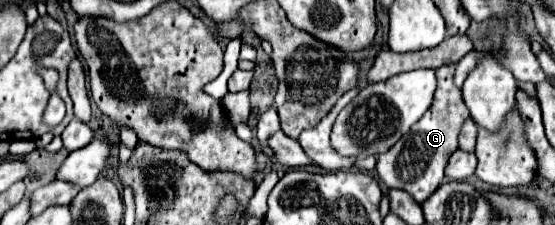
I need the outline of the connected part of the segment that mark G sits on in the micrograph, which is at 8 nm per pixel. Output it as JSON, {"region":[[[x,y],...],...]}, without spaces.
{"region":[[[437,78],[435,100],[427,114],[423,114],[423,118],[413,124],[413,130],[409,130],[409,134],[405,134],[405,138],[401,138],[393,150],[377,158],[379,180],[387,188],[409,192],[417,204],[423,204],[443,182],[443,170],[449,156],[457,150],[457,136],[465,118],[469,118],[469,112],[465,110],[461,90],[453,84],[453,78]]]}

